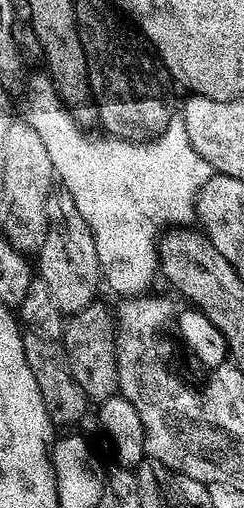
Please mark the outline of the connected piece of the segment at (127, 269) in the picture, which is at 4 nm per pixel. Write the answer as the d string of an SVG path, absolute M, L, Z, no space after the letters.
M40 69L35 76L27 83L27 96L23 99L23 111L27 114L27 127L37 133L37 137L41 137L42 144L45 145L46 152L49 153L49 161L53 161L53 169L57 176L58 182L63 182L65 190L71 194L71 199L75 202L75 211L81 218L87 222L86 230L95 238L95 248L97 249L97 257L99 258L99 266L101 268L102 278L116 291L117 294L123 295L119 297L143 297L148 294L147 291L154 281L155 275L160 274L159 269L159 241L164 231L177 227L186 227L196 222L195 218L195 202L199 196L199 190L207 184L213 174L211 166L205 161L205 157L201 157L201 153L197 153L197 149L193 149L193 145L189 145L189 135L185 133L185 125L182 118L172 117L167 128L164 129L154 139L145 139L142 141L132 141L130 139L116 139L114 137L102 137L98 139L95 135L86 135L81 128L75 124L75 119L70 110L59 100L55 93L55 88L49 78L46 70Z

